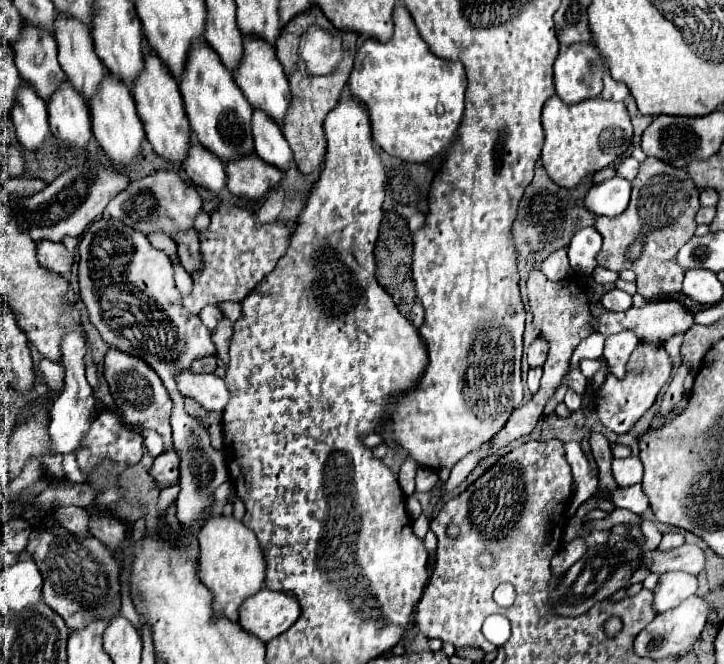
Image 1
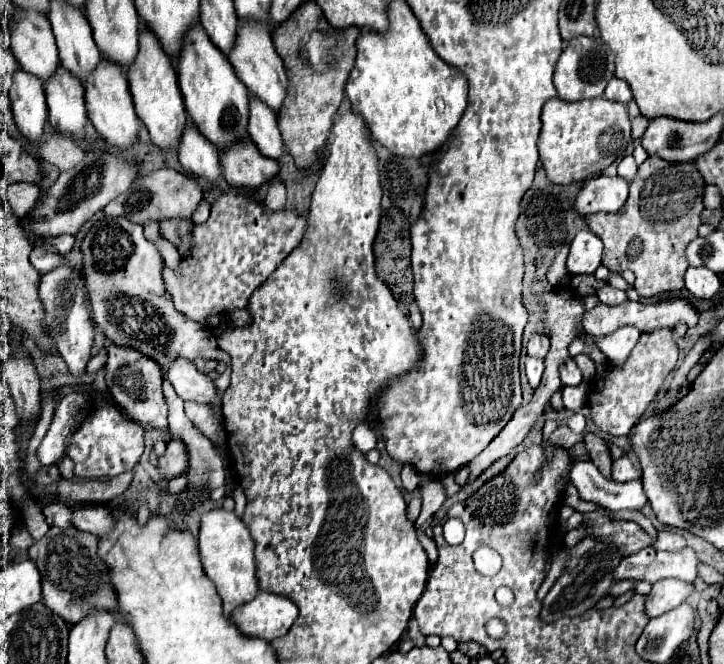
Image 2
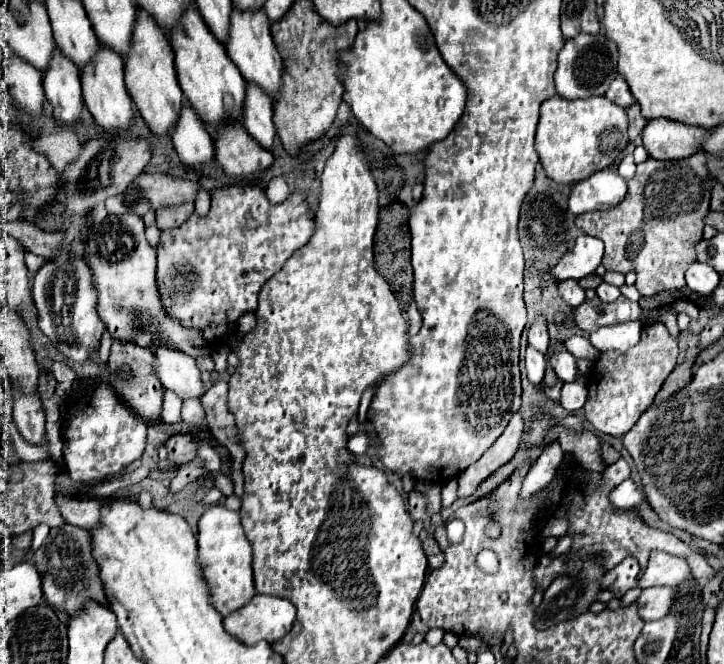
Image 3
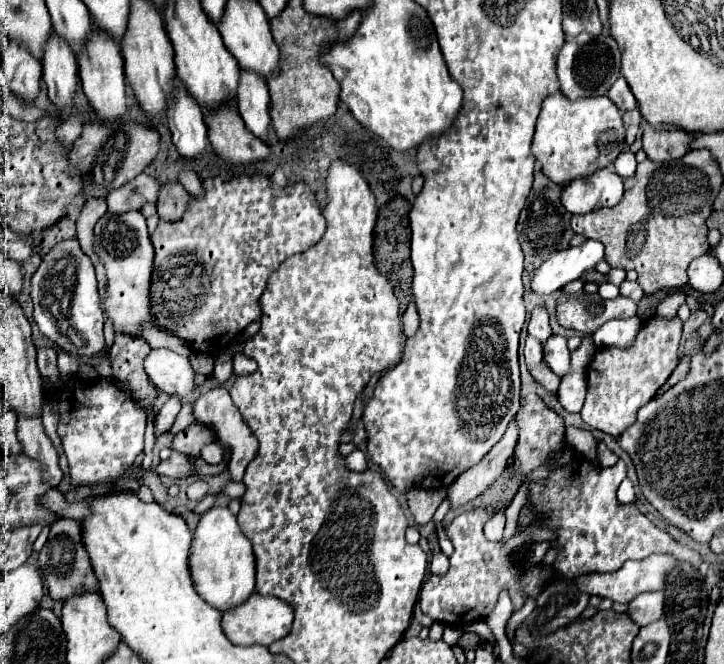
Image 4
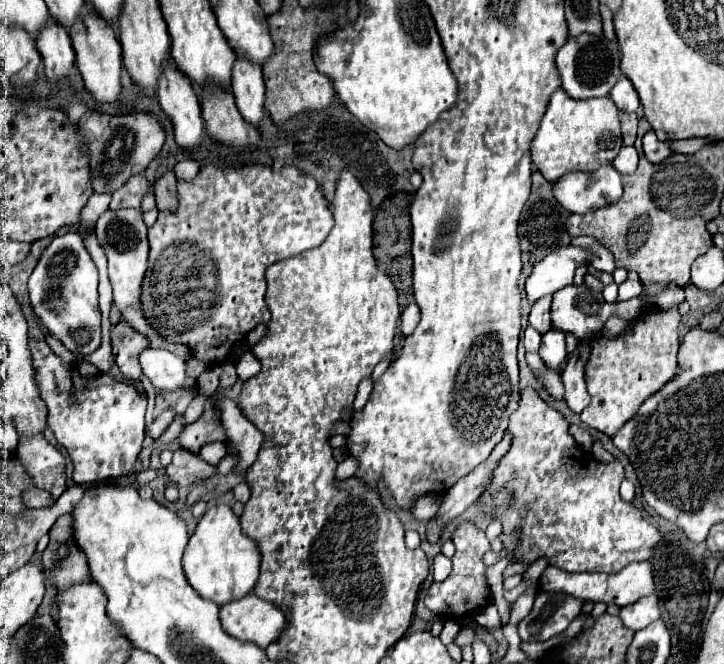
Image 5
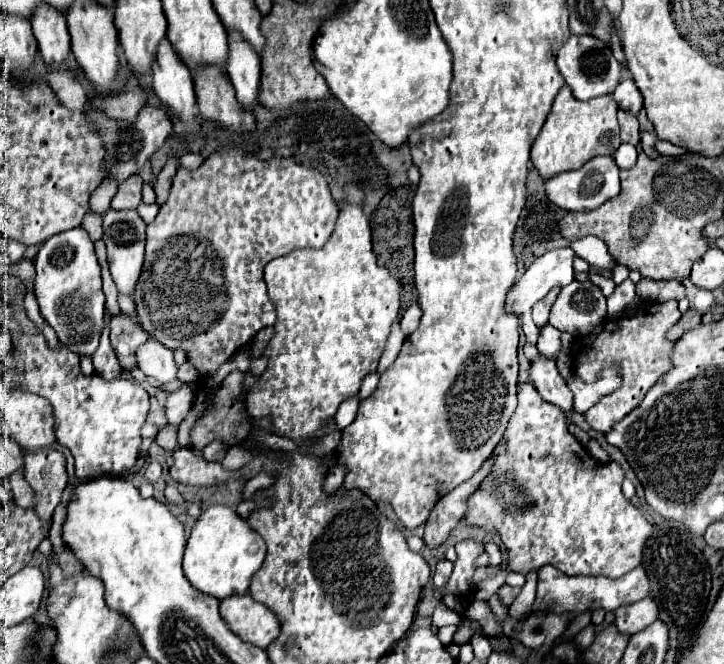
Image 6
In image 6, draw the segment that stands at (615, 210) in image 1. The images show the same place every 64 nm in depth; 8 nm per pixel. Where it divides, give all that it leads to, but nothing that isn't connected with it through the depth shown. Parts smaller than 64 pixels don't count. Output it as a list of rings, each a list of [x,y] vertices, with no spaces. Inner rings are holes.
[[[596,156],[592,158],[586,166],[572,170],[572,172],[562,172],[556,178],[546,180],[546,194],[548,198],[568,210],[568,212],[588,212],[600,208],[606,200],[614,198],[620,194],[620,178],[618,178],[618,166],[610,156]]]

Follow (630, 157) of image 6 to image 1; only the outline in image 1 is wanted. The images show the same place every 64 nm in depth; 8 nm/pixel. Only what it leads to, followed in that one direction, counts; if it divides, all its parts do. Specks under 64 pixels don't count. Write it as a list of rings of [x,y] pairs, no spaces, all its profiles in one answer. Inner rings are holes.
[[[626,158],[620,166],[618,166],[618,174],[624,176],[626,180],[634,180],[638,176],[638,168],[640,168],[640,162],[636,158]]]

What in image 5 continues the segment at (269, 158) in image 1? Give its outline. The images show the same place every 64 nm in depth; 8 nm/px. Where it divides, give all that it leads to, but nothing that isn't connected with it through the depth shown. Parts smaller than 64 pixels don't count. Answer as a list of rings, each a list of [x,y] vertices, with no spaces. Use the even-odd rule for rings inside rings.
[[[238,58],[232,74],[232,94],[236,98],[236,106],[242,118],[254,128],[260,128],[266,114],[266,86],[262,78],[262,68]]]

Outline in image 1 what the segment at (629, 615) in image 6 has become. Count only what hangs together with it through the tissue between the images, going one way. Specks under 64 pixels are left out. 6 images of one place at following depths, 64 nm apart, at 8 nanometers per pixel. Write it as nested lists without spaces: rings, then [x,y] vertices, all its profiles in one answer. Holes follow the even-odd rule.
[[[684,572],[662,574],[654,588],[654,608],[658,612],[672,610],[682,600],[696,594],[696,590],[698,590],[698,578],[694,574],[684,574]]]

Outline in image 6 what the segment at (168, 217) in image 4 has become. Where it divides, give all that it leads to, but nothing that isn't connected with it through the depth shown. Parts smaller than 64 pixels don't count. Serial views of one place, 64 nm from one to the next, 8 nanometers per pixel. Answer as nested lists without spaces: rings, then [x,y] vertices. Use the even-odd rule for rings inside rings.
[[[170,158],[166,162],[166,166],[162,168],[162,172],[158,174],[156,182],[154,182],[154,190],[156,190],[156,204],[162,206],[166,200],[168,200],[168,194],[170,194],[170,188],[172,188],[172,180],[174,180],[174,174],[178,170],[178,158]]]

